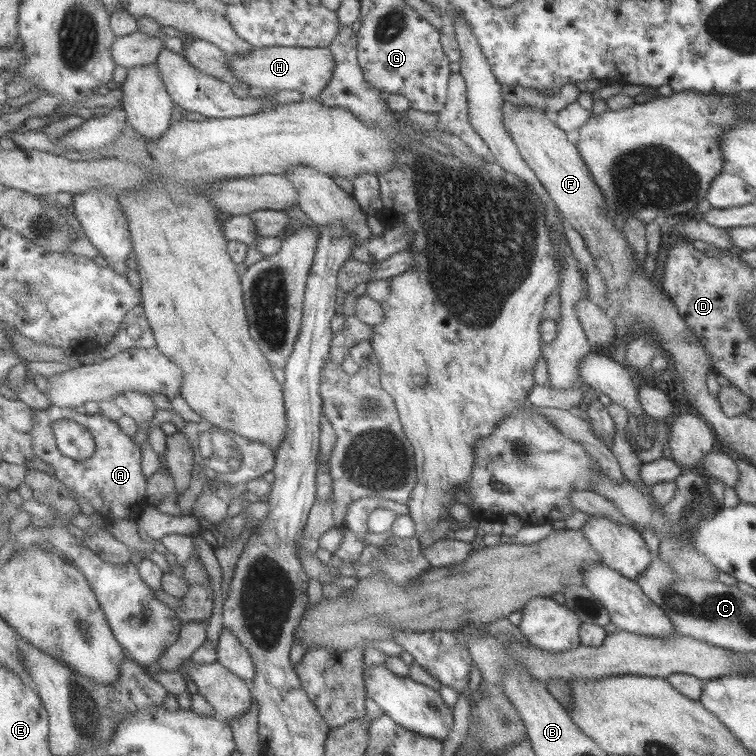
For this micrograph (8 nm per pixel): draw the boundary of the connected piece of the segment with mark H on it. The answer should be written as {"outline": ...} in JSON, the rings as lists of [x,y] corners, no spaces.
{"outline":[[[255,47],[245,55],[230,57],[233,74],[249,87],[274,88],[275,91],[299,90],[305,97],[312,99],[320,98],[335,74],[335,56],[330,47]]]}

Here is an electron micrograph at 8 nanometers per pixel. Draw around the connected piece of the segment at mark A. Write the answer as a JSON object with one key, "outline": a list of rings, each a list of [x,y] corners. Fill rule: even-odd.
{"outline":[[[51,405],[47,409],[35,409],[33,413],[33,446],[38,460],[42,460],[53,469],[56,477],[68,486],[74,495],[81,495],[106,521],[127,518],[139,518],[145,508],[151,506],[147,499],[147,475],[143,473],[142,444],[137,445],[133,437],[127,436],[116,421],[108,419],[100,412],[83,414],[71,407]],[[57,418],[75,420],[87,427],[97,443],[97,452],[87,460],[75,460],[65,456],[54,434],[52,422]]]}

